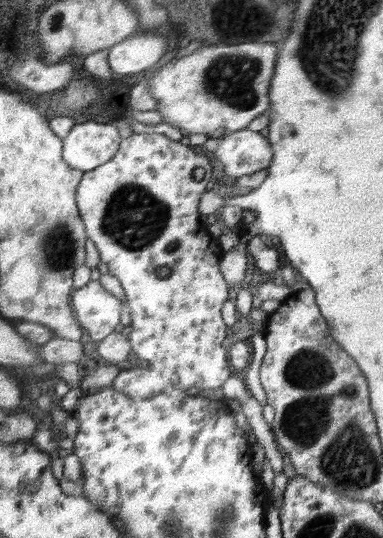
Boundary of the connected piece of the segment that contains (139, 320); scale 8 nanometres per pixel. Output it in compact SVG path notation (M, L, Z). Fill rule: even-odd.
M133 132L128 138L122 139L122 151L117 151L118 155L114 154L114 159L110 163L98 166L98 171L87 171L85 177L81 179L80 187L78 187L78 207L82 207L81 218L86 221L86 231L88 231L88 239L95 243L95 248L99 251L99 256L102 263L108 265L108 271L114 277L118 278L126 295L128 309L130 309L130 325L127 330L129 341L132 347L132 356L134 359L140 359L150 363L150 367L158 367L158 373L162 377L166 377L166 381L170 381L170 385L178 387L178 389L189 389L189 393L203 389L220 388L224 381L230 377L230 365L228 365L228 357L224 353L224 349L220 347L220 343L226 337L226 324L222 321L222 305L225 305L228 299L228 285L226 280L218 269L218 261L223 256L224 251L221 249L219 240L206 237L206 239L196 239L196 235L204 233L204 227L200 223L200 213L198 213L198 201L210 181L212 175L212 167L208 165L208 159L204 155L194 153L192 149L188 149L186 145L178 141L172 141L162 134L138 134ZM202 167L204 169L204 178L197 181L192 173L194 169ZM162 265L170 265L170 275L166 279L156 279L156 269Z

